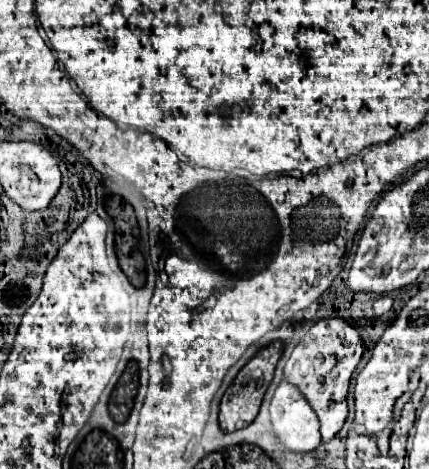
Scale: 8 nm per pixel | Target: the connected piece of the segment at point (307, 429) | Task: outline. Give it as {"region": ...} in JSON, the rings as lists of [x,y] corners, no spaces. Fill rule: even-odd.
{"region":[[[282,379],[270,403],[270,419],[276,439],[292,453],[310,453],[320,445],[320,425],[308,401]]]}

